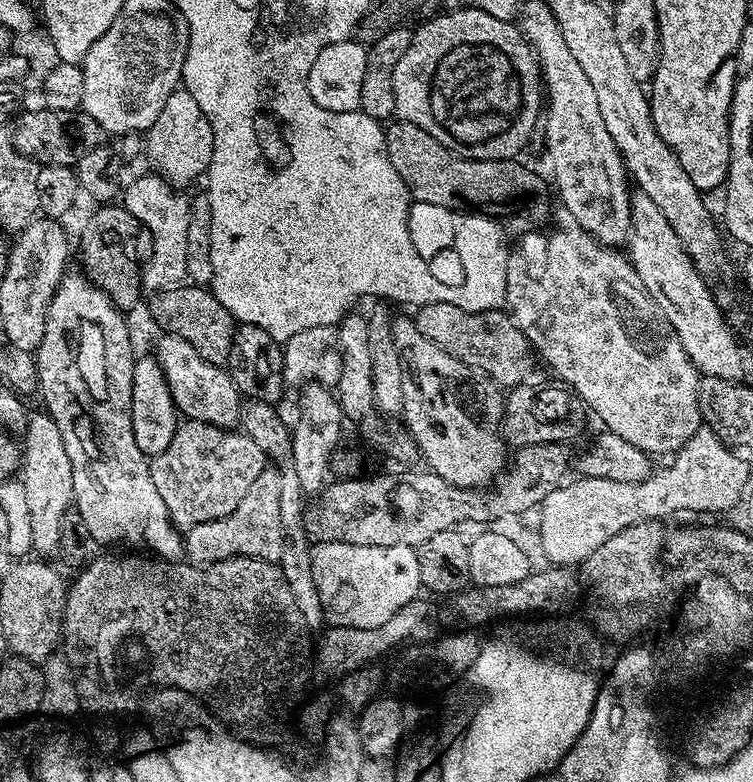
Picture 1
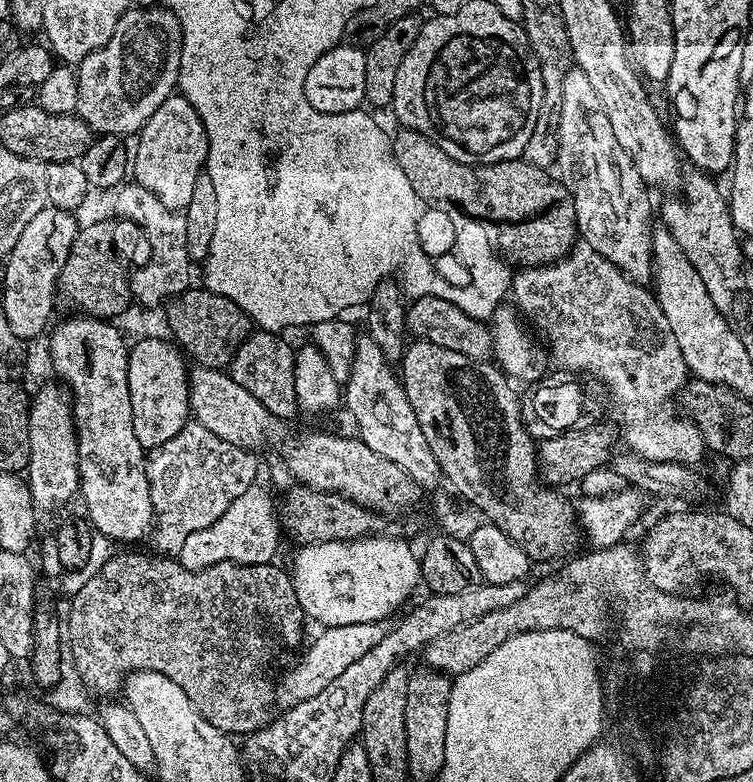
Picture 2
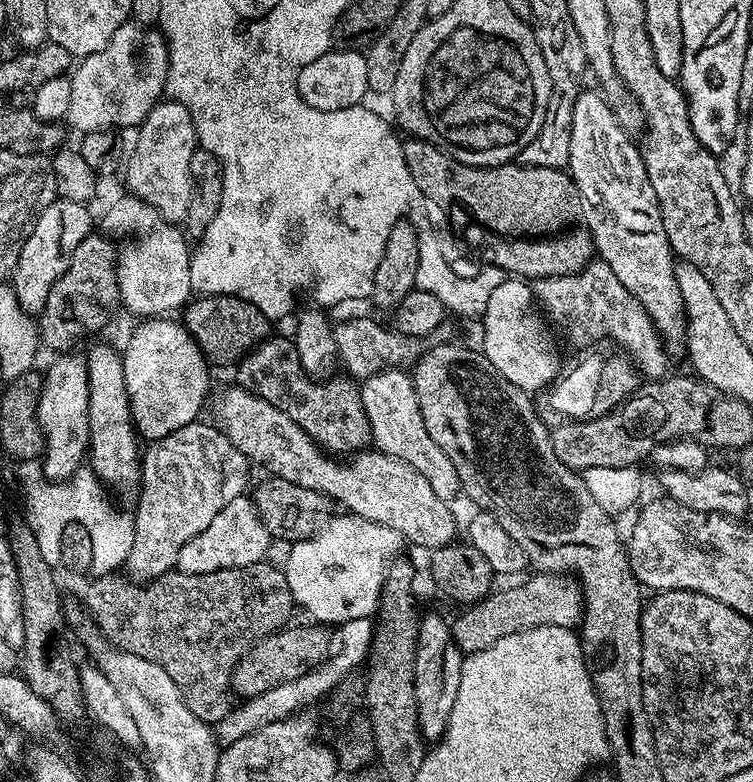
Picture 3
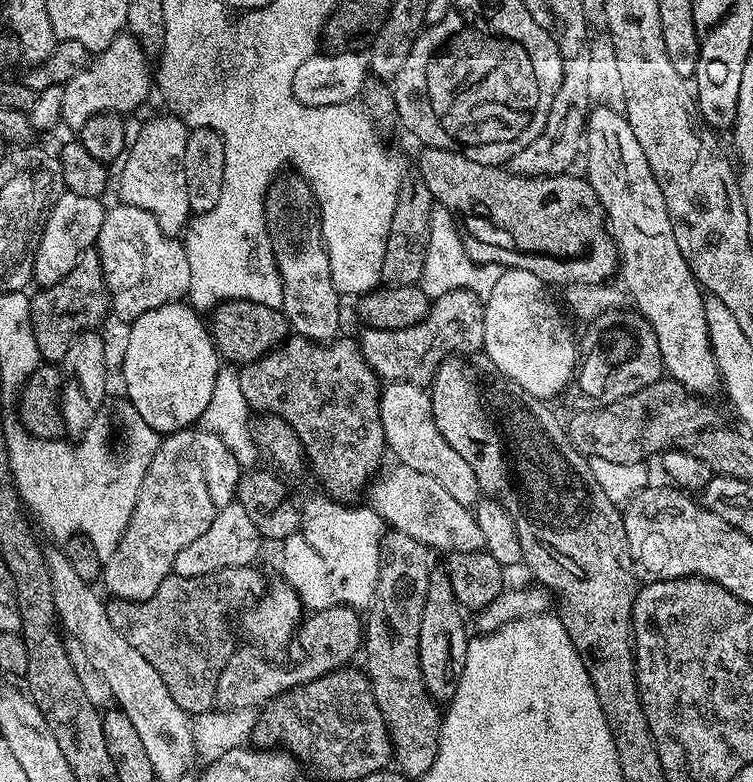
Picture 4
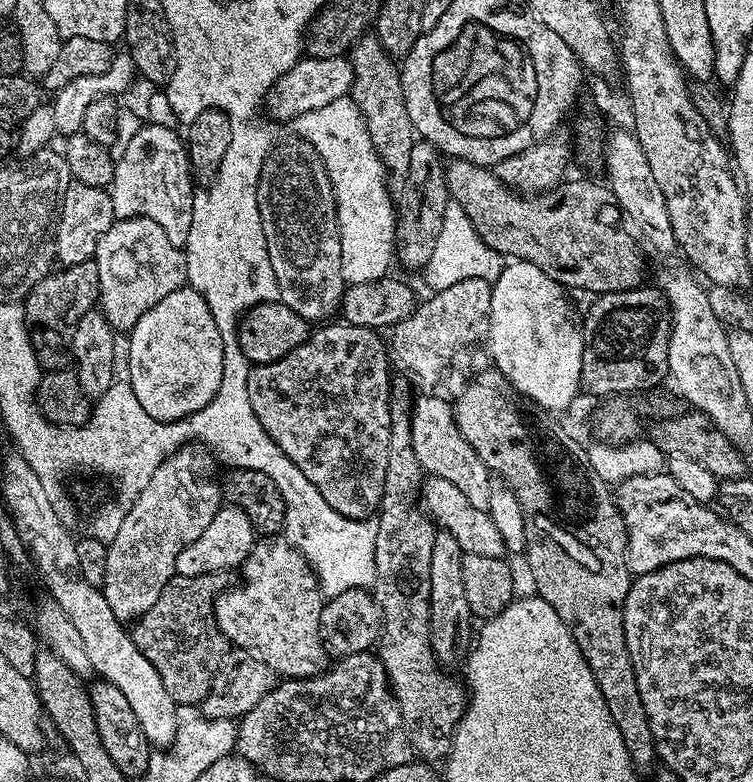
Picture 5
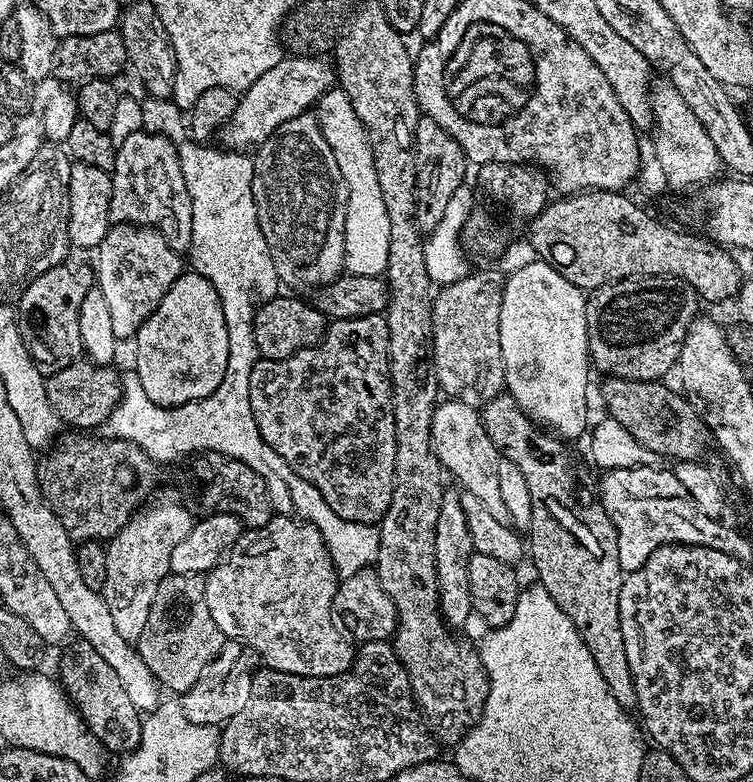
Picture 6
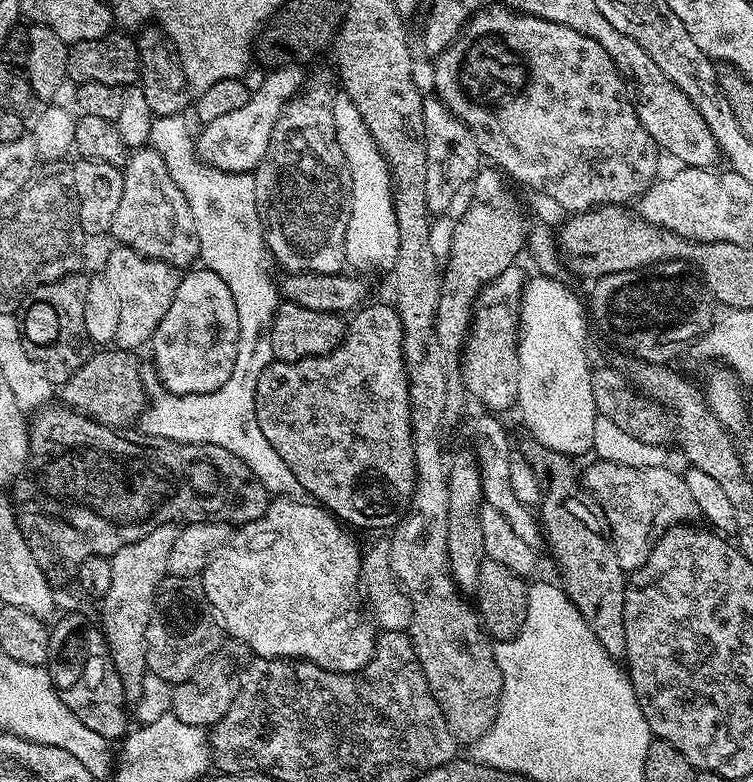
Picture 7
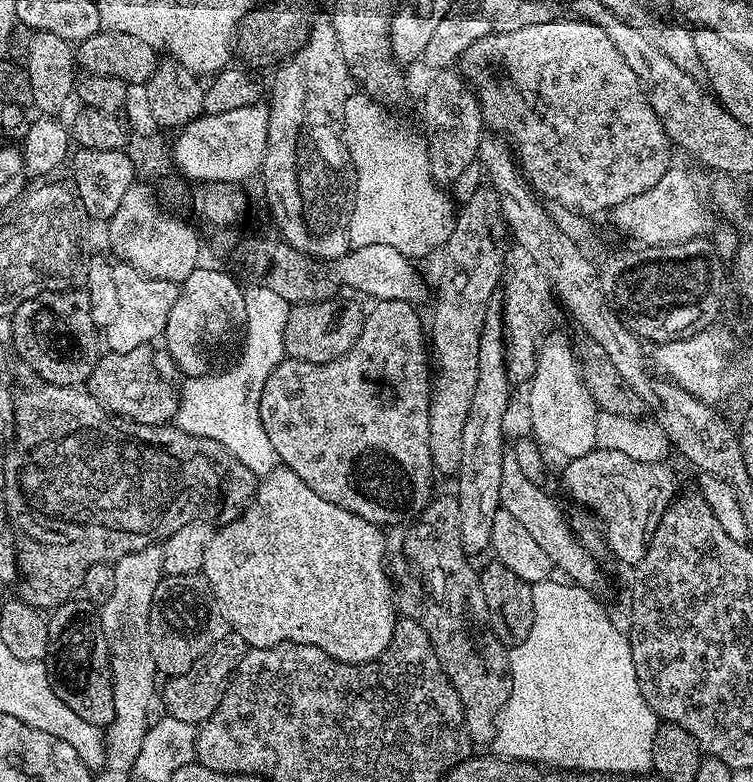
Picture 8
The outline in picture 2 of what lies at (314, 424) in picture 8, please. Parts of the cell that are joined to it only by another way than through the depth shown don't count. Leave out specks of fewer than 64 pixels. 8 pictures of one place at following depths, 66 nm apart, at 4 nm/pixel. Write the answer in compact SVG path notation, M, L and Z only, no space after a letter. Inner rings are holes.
M263 330L253 331L234 354L230 365L230 375L238 386L250 390L272 416L288 418L292 411L297 411L295 394L295 355L294 348L284 341L283 335Z

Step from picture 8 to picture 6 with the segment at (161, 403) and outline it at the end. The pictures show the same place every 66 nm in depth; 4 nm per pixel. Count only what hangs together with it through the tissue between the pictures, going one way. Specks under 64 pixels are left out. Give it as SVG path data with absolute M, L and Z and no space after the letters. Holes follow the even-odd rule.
M81 358L75 364L52 372L45 379L46 396L58 421L73 424L76 430L96 430L115 410L121 396L121 377L115 367L101 366Z

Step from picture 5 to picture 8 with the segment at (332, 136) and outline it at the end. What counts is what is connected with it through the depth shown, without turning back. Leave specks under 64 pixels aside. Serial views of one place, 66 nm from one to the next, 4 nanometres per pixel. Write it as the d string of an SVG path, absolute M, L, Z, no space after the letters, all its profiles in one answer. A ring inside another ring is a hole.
M363 94L349 95L344 107L344 145L348 147L356 171L349 242L352 248L392 246L409 258L428 256L431 252L439 253L450 238L452 222L456 219L457 209L454 207L453 197L432 178L428 165L428 145L423 135L416 133L415 136L410 129L395 124L383 111L387 112L371 96Z

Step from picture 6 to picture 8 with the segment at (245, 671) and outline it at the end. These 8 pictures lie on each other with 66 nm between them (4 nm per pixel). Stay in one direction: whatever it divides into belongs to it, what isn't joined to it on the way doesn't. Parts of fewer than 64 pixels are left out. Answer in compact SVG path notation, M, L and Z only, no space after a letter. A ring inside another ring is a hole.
M228 630L224 635L211 644L203 654L186 670L186 674L167 677L162 684L162 700L164 696L164 712L167 715L178 718L178 722L195 724L197 726L206 723L210 714L218 710L218 706L224 697L224 690L230 683L230 677L236 671L238 662L242 662L246 645L244 639L238 633Z

